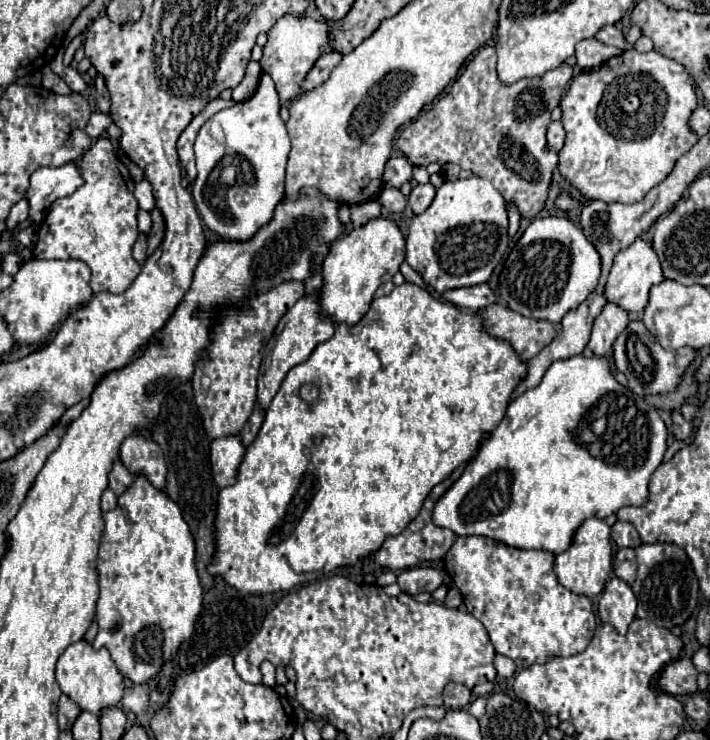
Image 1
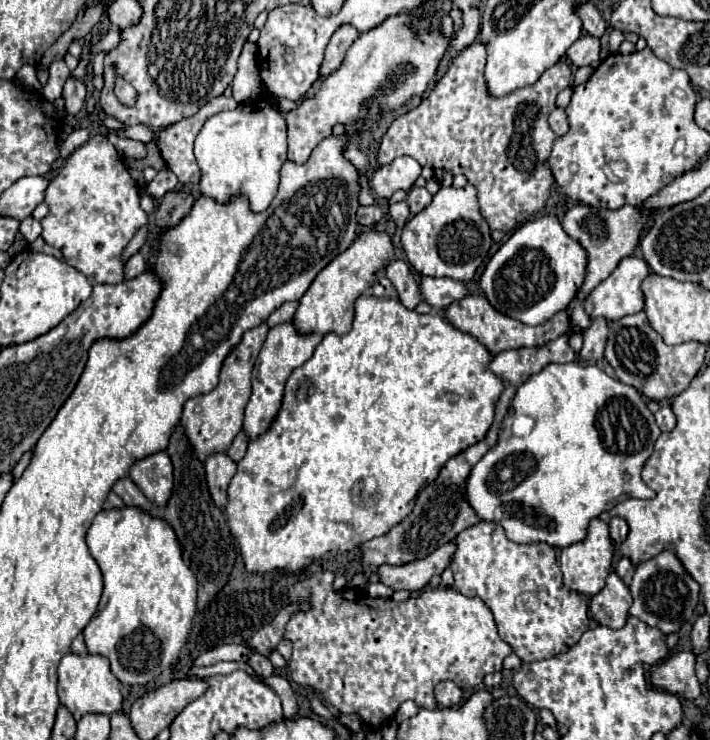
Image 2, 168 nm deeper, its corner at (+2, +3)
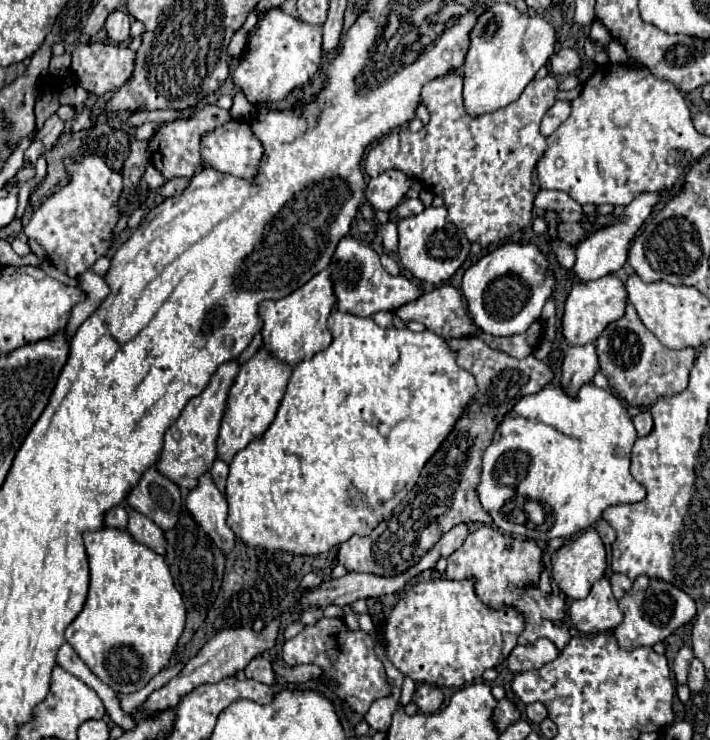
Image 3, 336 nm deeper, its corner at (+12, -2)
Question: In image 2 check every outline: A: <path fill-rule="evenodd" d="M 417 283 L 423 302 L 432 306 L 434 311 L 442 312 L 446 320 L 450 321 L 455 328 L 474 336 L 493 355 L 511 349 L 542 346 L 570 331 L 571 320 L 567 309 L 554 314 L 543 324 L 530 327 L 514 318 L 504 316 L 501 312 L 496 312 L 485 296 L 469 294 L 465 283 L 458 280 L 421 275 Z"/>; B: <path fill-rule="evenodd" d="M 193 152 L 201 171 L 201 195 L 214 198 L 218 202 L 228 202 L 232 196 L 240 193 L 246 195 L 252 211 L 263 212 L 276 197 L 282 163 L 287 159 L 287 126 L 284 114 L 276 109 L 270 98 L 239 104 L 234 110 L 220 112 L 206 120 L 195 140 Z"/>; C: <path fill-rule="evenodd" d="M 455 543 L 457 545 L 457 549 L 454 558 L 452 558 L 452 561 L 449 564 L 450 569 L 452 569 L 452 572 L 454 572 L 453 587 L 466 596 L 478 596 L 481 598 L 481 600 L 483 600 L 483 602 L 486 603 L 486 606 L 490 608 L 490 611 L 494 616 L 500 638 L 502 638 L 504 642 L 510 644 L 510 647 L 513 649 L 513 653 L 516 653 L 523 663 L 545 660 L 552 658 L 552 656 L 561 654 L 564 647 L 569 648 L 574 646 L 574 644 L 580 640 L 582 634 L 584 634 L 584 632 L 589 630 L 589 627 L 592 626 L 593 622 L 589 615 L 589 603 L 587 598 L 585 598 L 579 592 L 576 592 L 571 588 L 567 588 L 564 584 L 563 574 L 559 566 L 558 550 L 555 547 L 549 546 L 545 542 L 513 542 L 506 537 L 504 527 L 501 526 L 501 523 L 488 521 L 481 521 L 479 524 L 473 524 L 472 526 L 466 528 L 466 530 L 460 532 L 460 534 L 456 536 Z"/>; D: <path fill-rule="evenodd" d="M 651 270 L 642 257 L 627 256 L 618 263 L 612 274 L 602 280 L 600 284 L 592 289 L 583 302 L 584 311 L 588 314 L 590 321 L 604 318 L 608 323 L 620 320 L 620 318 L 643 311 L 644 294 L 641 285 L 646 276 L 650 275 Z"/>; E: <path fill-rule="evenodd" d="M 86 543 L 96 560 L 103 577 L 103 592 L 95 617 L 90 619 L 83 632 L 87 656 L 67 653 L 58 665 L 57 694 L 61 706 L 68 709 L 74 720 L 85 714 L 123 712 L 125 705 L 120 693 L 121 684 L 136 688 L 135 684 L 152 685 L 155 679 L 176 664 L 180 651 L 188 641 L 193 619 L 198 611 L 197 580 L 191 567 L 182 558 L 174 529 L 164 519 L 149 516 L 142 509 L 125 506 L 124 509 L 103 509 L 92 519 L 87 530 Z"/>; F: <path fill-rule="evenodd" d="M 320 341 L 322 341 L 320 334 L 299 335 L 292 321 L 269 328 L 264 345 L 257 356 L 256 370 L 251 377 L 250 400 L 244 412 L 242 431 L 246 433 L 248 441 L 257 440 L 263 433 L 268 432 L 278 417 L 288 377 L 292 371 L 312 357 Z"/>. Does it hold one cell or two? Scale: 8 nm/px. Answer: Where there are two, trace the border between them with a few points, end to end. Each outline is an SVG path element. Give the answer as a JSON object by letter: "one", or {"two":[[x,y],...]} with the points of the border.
{"A":{"two":[[469,294],[450,303],[442,311]]},"B":"one","C":"one","D":"one","E":{"two":[[88,653],[102,655],[107,660],[111,673],[121,683]]},"F":"one"}

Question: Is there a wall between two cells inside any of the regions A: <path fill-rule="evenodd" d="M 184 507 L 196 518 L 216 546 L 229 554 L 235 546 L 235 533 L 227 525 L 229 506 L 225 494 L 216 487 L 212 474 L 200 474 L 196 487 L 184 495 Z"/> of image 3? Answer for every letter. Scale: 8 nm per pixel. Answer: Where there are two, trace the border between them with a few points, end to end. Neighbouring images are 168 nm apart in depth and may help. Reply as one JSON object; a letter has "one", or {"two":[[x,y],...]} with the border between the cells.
{"A":"one"}

